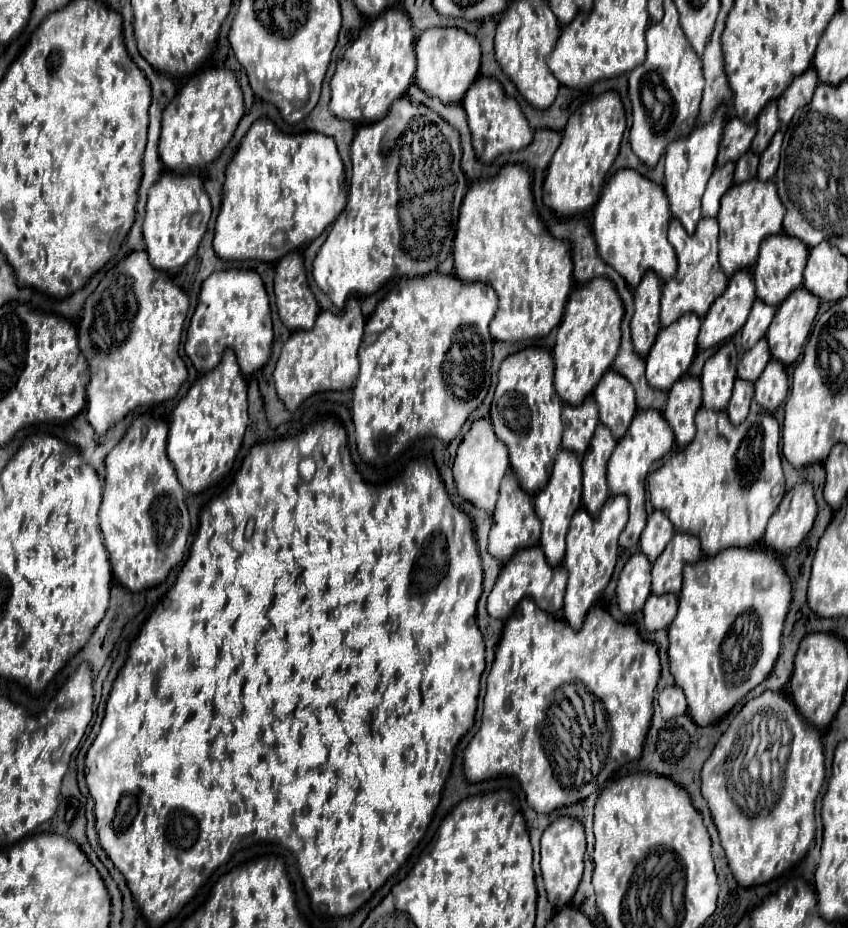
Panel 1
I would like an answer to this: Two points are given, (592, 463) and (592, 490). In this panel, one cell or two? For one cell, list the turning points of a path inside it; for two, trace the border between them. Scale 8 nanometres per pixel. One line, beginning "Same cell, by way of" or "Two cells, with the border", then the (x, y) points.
Same cell, by way of (590, 477)

